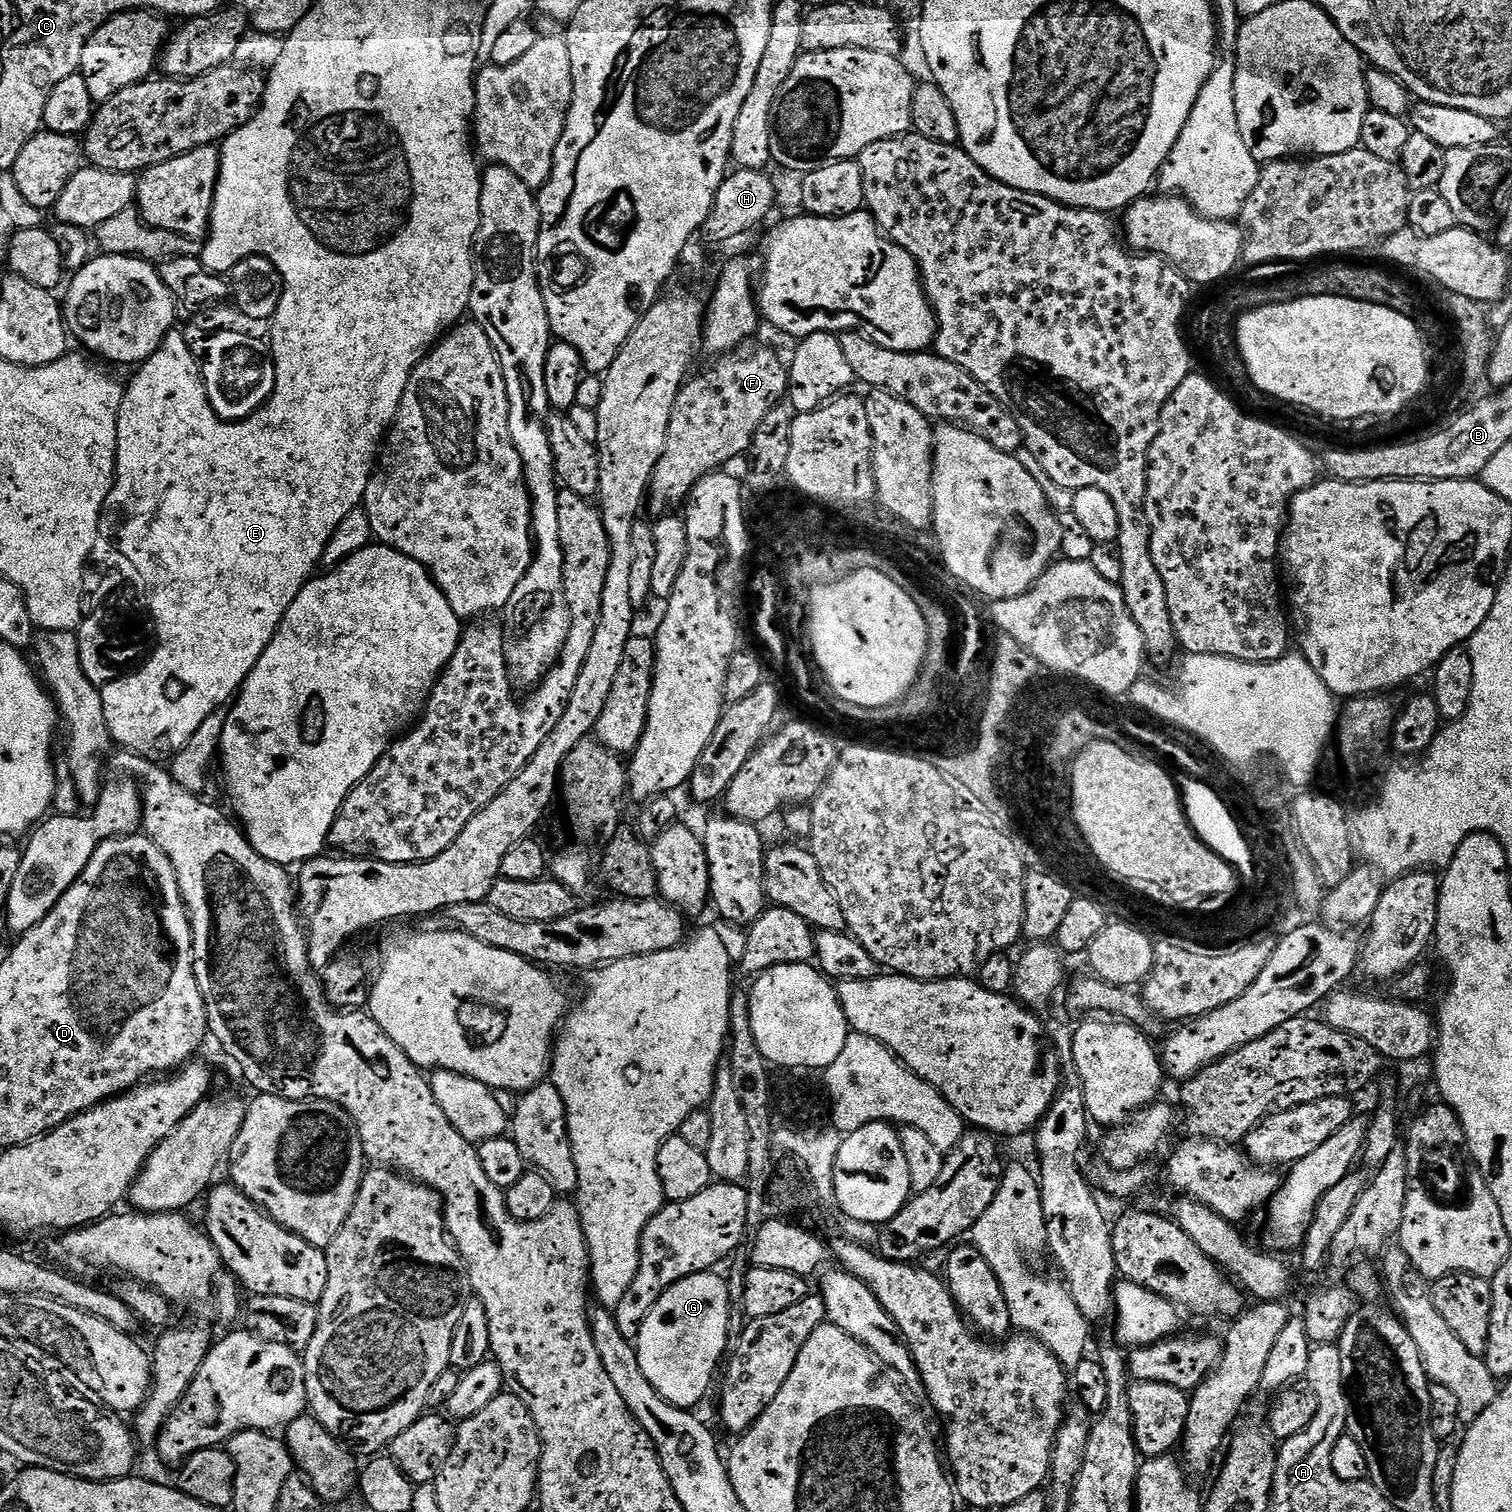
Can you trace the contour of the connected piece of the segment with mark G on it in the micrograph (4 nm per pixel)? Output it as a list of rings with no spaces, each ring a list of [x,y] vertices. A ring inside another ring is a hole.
[[[709,1270],[670,1286],[670,1290],[658,1298],[654,1310],[646,1314],[646,1322],[642,1322],[642,1330],[634,1341],[638,1366],[642,1366],[642,1374],[646,1374],[650,1386],[654,1386],[666,1402],[692,1410],[707,1394],[716,1367],[718,1372],[729,1351],[728,1310],[725,1280]]]

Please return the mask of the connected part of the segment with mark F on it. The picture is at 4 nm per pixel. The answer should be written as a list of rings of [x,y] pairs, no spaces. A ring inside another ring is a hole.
[[[775,347],[740,355],[721,355],[717,364],[710,365],[701,376],[693,375],[680,389],[670,414],[666,450],[652,475],[650,508],[652,504],[654,511],[667,513],[671,504],[683,505],[703,476],[723,469],[743,452],[745,455],[766,414],[787,397],[790,368],[780,361]]]

